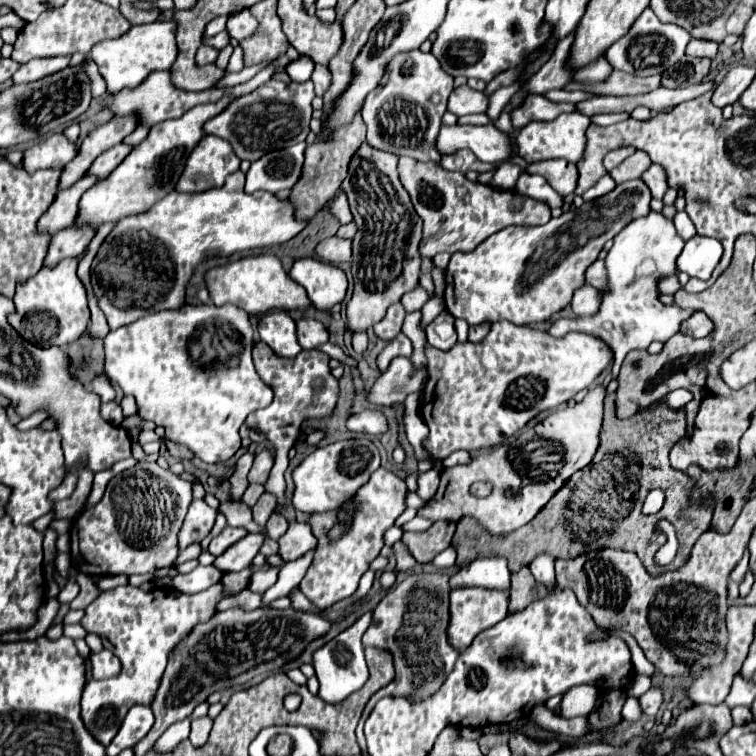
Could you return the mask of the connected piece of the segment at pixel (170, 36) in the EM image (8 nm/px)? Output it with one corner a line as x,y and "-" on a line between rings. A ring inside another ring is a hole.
154,21
146,25
134,25
130,31
120,35
118,39
108,39
98,43
90,51
90,59
98,65
100,75
106,79
108,91
120,91
124,87
136,87
142,79
148,77
150,71
156,69
170,69
178,57
178,43
176,43
176,21

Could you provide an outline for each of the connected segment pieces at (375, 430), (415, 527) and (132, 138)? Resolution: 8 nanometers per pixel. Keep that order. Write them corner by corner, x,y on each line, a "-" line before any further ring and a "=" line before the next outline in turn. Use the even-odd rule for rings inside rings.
364,409
360,413
354,413
346,425
350,431
372,433
372,435
384,435
388,431
386,415
376,409
=
416,516
402,526
403,531
425,531
432,525
432,521
=
139,125
130,135
124,138
123,142
135,146
147,137
150,129
151,127

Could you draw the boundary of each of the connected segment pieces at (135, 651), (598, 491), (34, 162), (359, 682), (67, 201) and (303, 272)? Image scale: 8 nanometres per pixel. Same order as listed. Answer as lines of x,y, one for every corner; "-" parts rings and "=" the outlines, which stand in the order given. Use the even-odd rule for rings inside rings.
220,582
194,595
166,587
142,591
140,587
124,585
104,591
86,607
82,627
88,633
98,633
104,641
104,647
114,651
116,657
122,661
122,671
118,677
88,681
82,693
82,721
88,733
98,743
102,743
104,747
110,745
120,729
124,715
132,705
150,705
150,699
166,669
170,645
178,645
184,637
188,637
194,625
212,619
212,615
216,613
216,604
223,597
223,586
=
614,393
608,395
604,399
604,423
600,431
600,447
594,455
596,459
588,467
576,471
564,483
564,487
556,491
556,495
544,505
544,509
512,535
488,535
488,531
476,527
472,519
460,519
452,537
452,547
458,553
456,563
460,567
466,567
478,557
500,555
508,559
510,571
516,573
522,567
528,567
538,555
576,559
578,555
612,547
634,551
652,577
658,577
664,571
680,569
688,561
696,539
710,527
712,519
712,505
688,503
688,493
694,481
684,471
672,471
668,463
672,445
684,437
684,427
684,411
674,411
664,403
654,409
642,409
640,413
632,415
632,419
620,421
614,415
-
652,489
662,489
666,493
666,505
654,515
644,515
642,505
-
658,519
668,519
676,527
680,541
676,559
666,567
654,567
654,553
664,543
664,537
654,529
=
54,133
48,139
28,147
22,157
22,165
28,173
38,169
62,169
70,159
76,157
78,145
64,133
=
366,611
362,617
356,619
354,625
344,629
338,637
328,641
328,645
322,645
314,653
314,669
316,669
316,677
320,681
318,695
326,703
340,703
342,699
346,699
350,693
358,691
368,681
368,667
366,667
366,659
364,659
362,635
370,627
370,623
372,623
372,611
=
84,175
80,181
76,181
72,187
60,191
54,199
54,203
48,207
48,211
38,219
38,233
54,235
62,231
64,227
70,227
76,219
78,201
84,191
88,191
96,183
96,177
=
302,257
294,261
290,273
296,281
300,281
300,285
306,287
308,297
312,297
316,309
326,311
340,303
346,295
346,273
332,263
324,263
314,257

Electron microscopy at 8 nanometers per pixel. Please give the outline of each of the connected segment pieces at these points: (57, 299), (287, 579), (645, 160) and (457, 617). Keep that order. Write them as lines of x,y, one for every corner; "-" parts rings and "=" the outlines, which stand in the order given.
66,259
54,269
40,269
32,279
18,285
14,295
16,313
10,315
8,321
30,343
36,343
38,347
62,347
78,341
84,335
90,323
90,307
86,287
76,275
76,265
76,259
=
310,549
306,555
302,555
302,557
294,559
294,561
286,561
286,563
280,567
278,581
262,595
262,603
264,603
264,605
270,605
272,601
276,601
276,599
280,599
280,597
286,597
294,587
298,587
298,583
300,583
302,577
306,575
308,565
312,563
314,551
316,551
316,549
=
636,151
624,163
620,163
620,167
612,169
610,175
614,177
616,183
624,183
628,179
638,179
650,165
652,165
650,157
644,151
=
460,587
450,593
450,621
448,621
448,641
450,645
462,653
472,639
482,631
504,619
508,613
508,591
488,591
480,587

